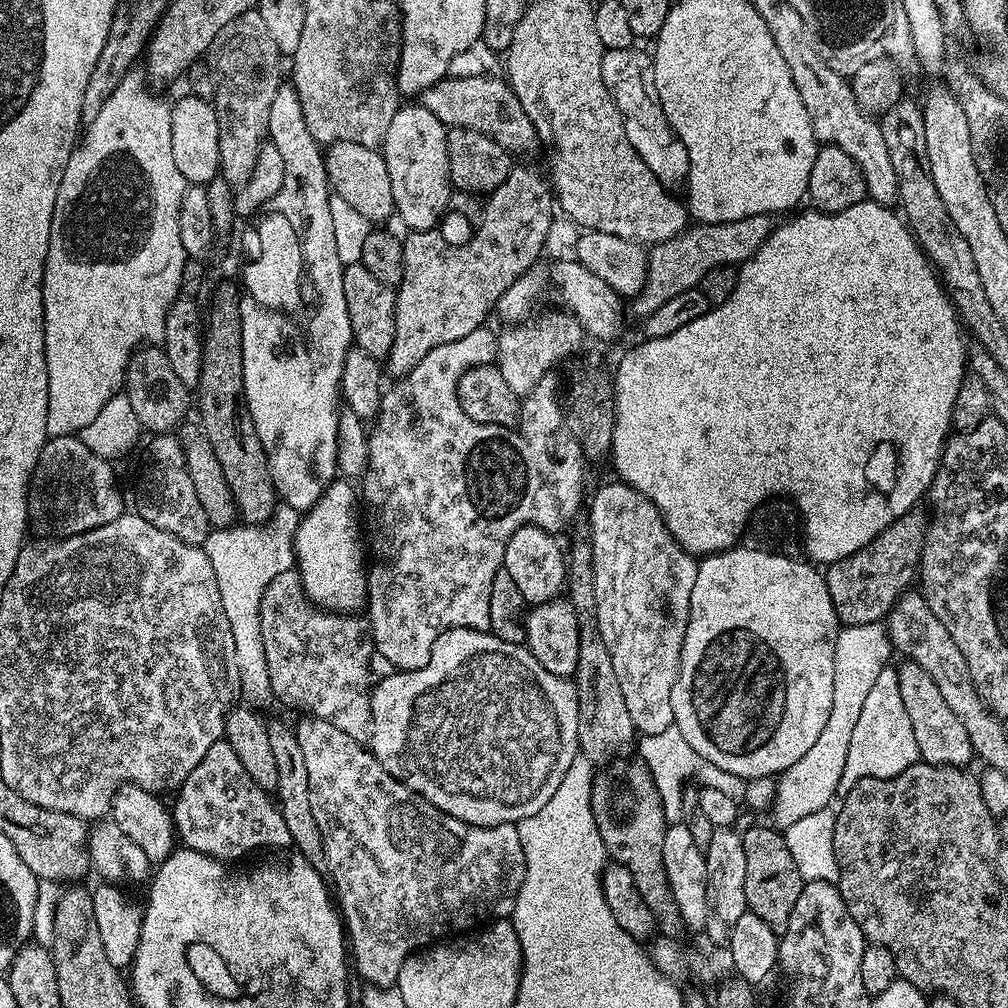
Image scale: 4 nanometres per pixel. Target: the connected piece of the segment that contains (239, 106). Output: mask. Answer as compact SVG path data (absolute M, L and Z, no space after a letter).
M259 10L238 14L238 18L226 22L207 50L206 63L212 68L216 83L219 175L233 190L248 184L260 147L266 142L270 106L282 83L280 60L282 53L274 46L274 38L270 38Z

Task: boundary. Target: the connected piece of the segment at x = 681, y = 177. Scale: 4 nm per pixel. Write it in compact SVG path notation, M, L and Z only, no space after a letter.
M633 46L622 50L607 50L602 58L602 78L613 102L618 106L620 117L624 119L626 138L630 138L630 146L638 150L642 162L654 170L654 178L662 182L665 188L675 189L675 184L683 185L688 175L688 155L682 142L677 140L669 125L669 120L662 110L658 90L652 77L652 58L646 51L639 52Z

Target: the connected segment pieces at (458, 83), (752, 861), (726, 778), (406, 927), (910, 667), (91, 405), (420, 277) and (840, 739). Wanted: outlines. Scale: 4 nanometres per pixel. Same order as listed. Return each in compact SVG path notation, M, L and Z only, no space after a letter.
M489 74L470 78L445 78L421 92L418 100L423 108L430 110L430 114L434 114L434 118L438 118L449 129L472 128L498 142L498 146L502 146L510 154L522 154L522 144L510 146L510 134L516 130L510 120L514 118L514 114L522 114L526 122L530 122L530 118L526 110L522 110L522 102L518 102L507 79L500 77L499 80L498 77L499 75Z
M775 827L752 828L743 833L746 850L746 902L748 911L758 914L770 930L783 934L788 925L790 910L798 902L798 894L803 890L805 880L799 876L798 867L790 856L784 841L784 832Z
M673 725L661 733L640 736L636 750L641 763L645 764L651 770L651 776L654 778L656 789L663 802L663 814L668 824L679 824L683 821L682 814L682 798L683 791L687 785L686 780L692 776L699 781L699 785L705 788L712 788L721 791L722 794L729 795L740 802L744 799L747 781L741 779L740 776L730 774L729 771L722 770L721 767L714 766L712 762L708 762L706 758L702 758L700 754L686 741L682 732Z
M308 714L304 720L295 721L294 731L298 738L298 746L302 746L302 758L306 758L306 778L310 778L310 810L314 814L314 822L318 822L318 830L324 843L324 859L326 872L334 885L334 896L338 901L338 910L346 927L346 938L350 943L350 956L354 968L369 985L378 988L392 988L398 978L398 970L402 970L402 962L413 952L429 947L445 938L475 930L491 921L511 917L516 905L516 895L524 881L524 851L520 829L516 824L495 824L489 828L479 828L473 824L462 822L442 810L438 810L426 798L411 792L401 780L395 780L385 768L374 758L371 751L361 741L350 738L350 734L342 734L338 726L325 720L319 720Z
M904 660L901 665L896 668L898 691L902 694L902 706L906 706L906 714L914 730L914 742L918 742L920 760L925 764L941 764L951 768L968 766L974 760L970 737L966 735L962 722L958 722L957 716L950 711L950 706L946 706L934 678L930 678L930 674L926 674L926 670L912 660Z
M62 174L62 182L58 186L58 198L54 198L54 218L50 226L50 246L46 250L46 266L44 267L44 281L42 282L42 302L44 303L44 353L46 354L46 370L48 371L48 417L46 418L46 430L49 437L71 436L79 434L94 418L98 418L98 410L110 402L112 396L117 395L118 390L124 387L124 372L128 368L128 359L133 352L141 346L156 346L163 341L166 330L166 314L170 306L181 295L180 283L182 282L182 270L184 260L182 259L182 238L177 240L160 240L160 200L152 200L152 184L144 184L144 176L67 176Z
M517 163L493 192L487 193L484 204L484 217L475 225L470 242L466 246L450 246L442 239L439 231L409 231L404 241L404 276L396 288L396 317L394 318L394 342L386 357L386 372L392 378L410 374L422 358L434 346L442 346L446 342L458 342L458 338L466 338L470 330L481 327L484 320L495 309L514 282L526 270L541 259L540 251L552 232L552 208L554 212L554 192L549 181L536 168L528 164Z
M867 623L863 626L845 625L837 633L834 654L834 685L833 705L830 706L829 721L822 730L822 736L810 746L806 752L792 767L788 767L777 779L774 801L770 807L772 821L779 829L785 830L795 822L803 819L813 812L818 812L831 805L830 801L838 794L838 782L841 781L842 772L845 770L847 751L850 748L851 735L854 734L855 723L861 717L863 703L874 686L875 679L882 670L889 665L890 654L892 655L891 640L888 638L887 627L883 623Z

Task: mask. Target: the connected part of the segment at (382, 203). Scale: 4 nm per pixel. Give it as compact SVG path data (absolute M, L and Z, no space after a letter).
M334 142L327 145L324 165L335 195L348 202L357 216L368 220L372 226L380 226L383 220L393 219L396 203L390 190L390 170L386 170L384 153L380 148L358 146L358 142Z

